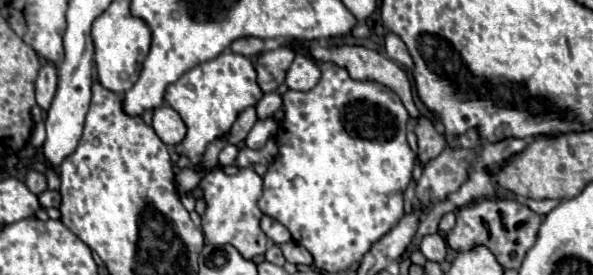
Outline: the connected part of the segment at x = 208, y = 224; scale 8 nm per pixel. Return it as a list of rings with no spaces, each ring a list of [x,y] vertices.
[[[212,171],[200,181],[200,187],[206,201],[206,213],[202,215],[204,237],[214,245],[230,243],[240,251],[244,259],[264,255],[268,247],[268,237],[260,229],[262,213],[256,201],[262,195],[262,183],[256,183],[256,173],[236,173],[230,177],[224,171]]]

